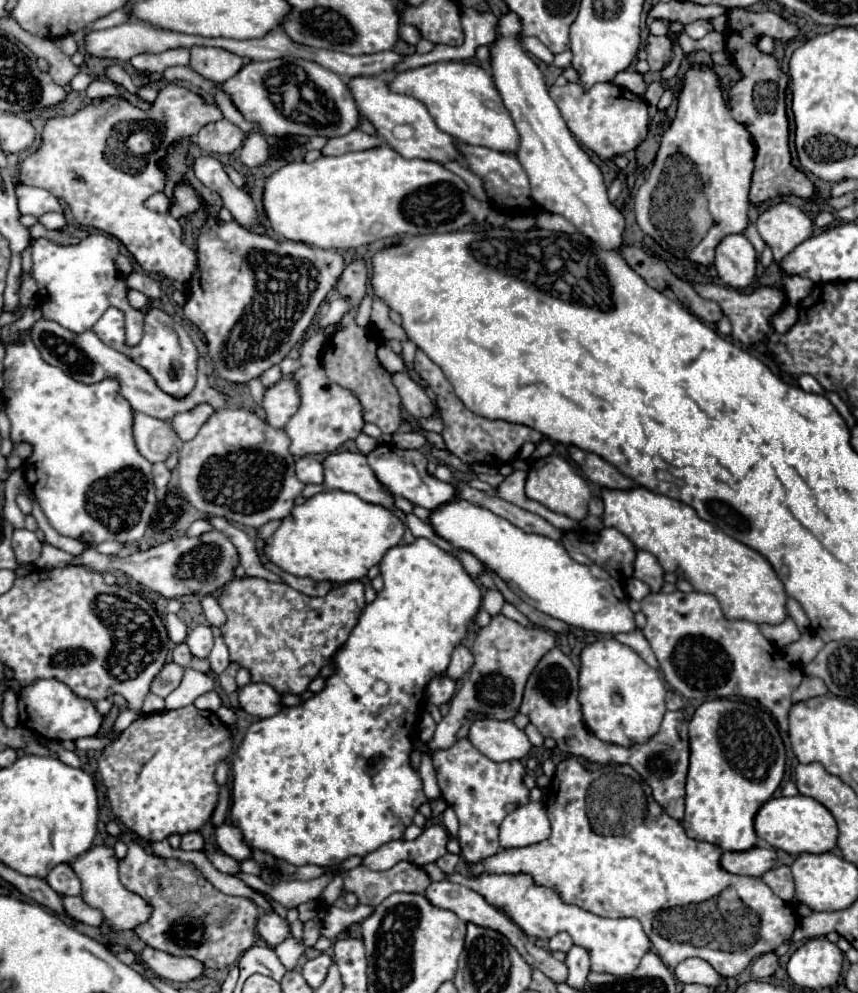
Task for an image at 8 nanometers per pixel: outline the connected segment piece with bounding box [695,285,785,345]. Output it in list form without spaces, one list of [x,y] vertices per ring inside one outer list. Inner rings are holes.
[[[695,285],[695,289],[701,297],[717,301],[721,305],[723,315],[733,325],[733,339],[741,341],[743,345],[753,345],[761,341],[769,333],[769,319],[785,305],[785,293],[775,287],[761,287],[749,295],[729,289],[729,287],[719,287],[719,285]]]

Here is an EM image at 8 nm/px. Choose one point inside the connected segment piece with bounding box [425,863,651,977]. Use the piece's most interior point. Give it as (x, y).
(616, 946)

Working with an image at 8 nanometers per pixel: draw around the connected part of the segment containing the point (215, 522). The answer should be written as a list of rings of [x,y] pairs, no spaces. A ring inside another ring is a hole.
[[[207,517],[207,521],[213,527],[217,527],[219,531],[223,531],[235,543],[235,547],[240,555],[240,564],[245,569],[246,576],[263,577],[263,579],[269,579],[269,581],[281,581],[273,571],[269,571],[269,569],[263,567],[263,563],[259,559],[259,553],[257,553],[257,547],[247,537],[245,531],[241,531],[237,525],[233,527],[233,523],[229,523],[223,517]]]

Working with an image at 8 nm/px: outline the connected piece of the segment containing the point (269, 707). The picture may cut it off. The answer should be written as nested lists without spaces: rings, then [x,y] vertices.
[[[249,683],[239,689],[241,707],[257,717],[273,717],[283,709],[283,695],[267,683]]]

